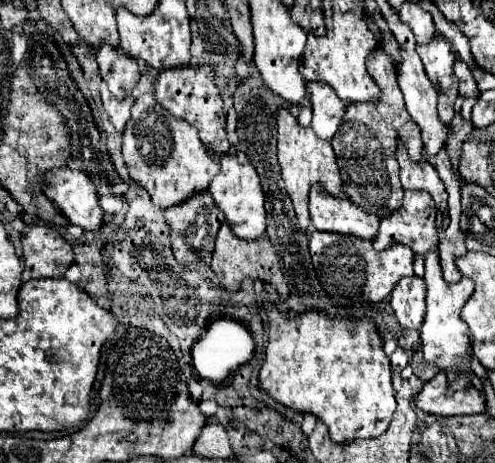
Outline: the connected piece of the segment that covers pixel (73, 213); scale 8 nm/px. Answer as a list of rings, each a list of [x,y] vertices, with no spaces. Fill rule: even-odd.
[[[68,166],[50,170],[44,192],[62,210],[70,224],[88,232],[102,230],[104,212],[98,204],[96,186],[82,170],[72,170]]]

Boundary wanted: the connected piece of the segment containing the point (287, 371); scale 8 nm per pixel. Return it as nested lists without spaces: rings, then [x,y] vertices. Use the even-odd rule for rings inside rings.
[[[268,304],[266,312],[270,324],[270,342],[266,346],[266,358],[260,368],[260,386],[284,406],[298,412],[310,412],[324,420],[334,442],[380,436],[388,428],[396,410],[396,398],[392,388],[390,358],[384,352],[376,322],[370,318],[330,318],[320,310],[306,310],[294,318],[288,318],[274,304]]]

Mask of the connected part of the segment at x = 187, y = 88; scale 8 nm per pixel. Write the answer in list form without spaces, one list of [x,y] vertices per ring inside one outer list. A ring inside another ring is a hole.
[[[188,64],[182,68],[162,70],[154,80],[154,94],[156,94],[156,100],[170,114],[188,120],[188,124],[192,124],[198,130],[200,140],[212,146],[216,154],[228,154],[230,142],[224,132],[224,124],[226,124],[224,102],[222,102],[222,92],[214,82],[214,68],[210,64],[200,64],[198,68]]]

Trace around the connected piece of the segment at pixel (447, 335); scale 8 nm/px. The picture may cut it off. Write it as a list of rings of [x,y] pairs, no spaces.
[[[438,250],[426,252],[424,258],[426,258],[424,282],[428,286],[426,318],[424,318],[424,324],[420,328],[424,360],[430,362],[430,364],[436,364],[442,370],[446,370],[448,380],[450,380],[450,388],[454,388],[454,390],[460,388],[462,390],[462,388],[470,386],[470,378],[468,378],[470,364],[468,364],[468,326],[460,318],[460,308],[472,296],[474,282],[470,278],[462,278],[460,282],[454,282],[454,284],[446,282],[444,276],[442,276],[442,266],[440,266]]]

